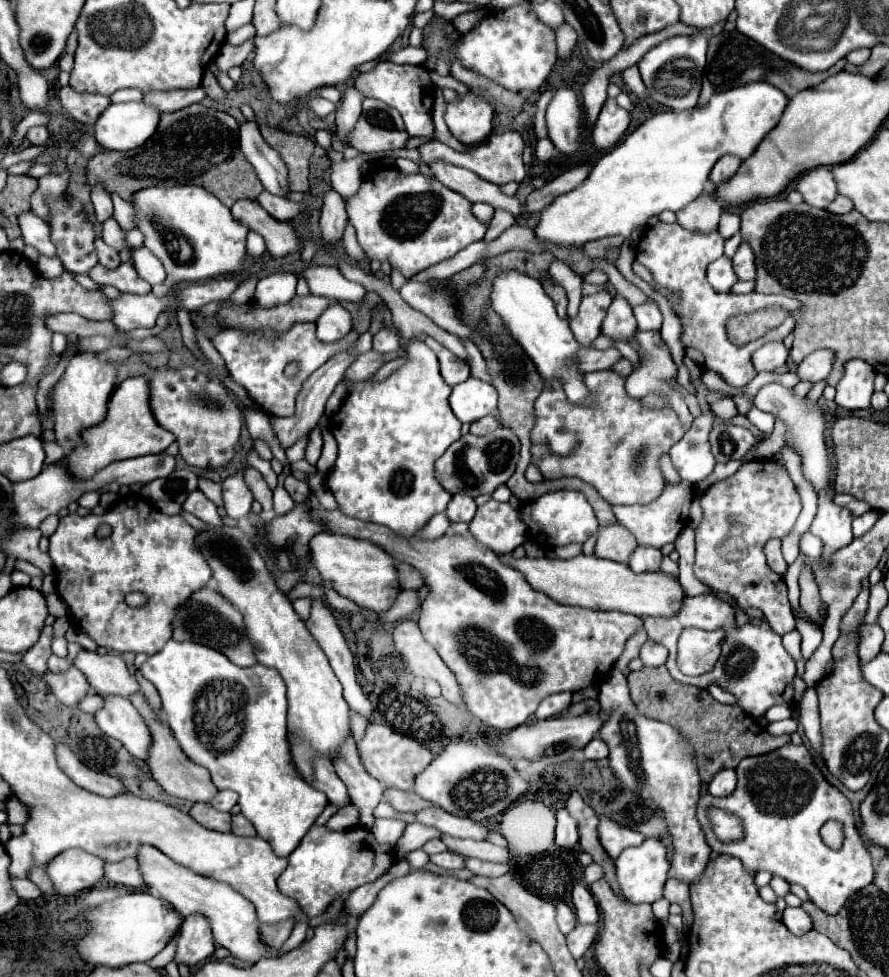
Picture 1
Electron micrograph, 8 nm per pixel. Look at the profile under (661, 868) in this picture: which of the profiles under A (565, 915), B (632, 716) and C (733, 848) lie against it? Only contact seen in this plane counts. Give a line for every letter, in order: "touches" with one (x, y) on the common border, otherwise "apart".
A: apart
B: touches (670, 866)
C: apart

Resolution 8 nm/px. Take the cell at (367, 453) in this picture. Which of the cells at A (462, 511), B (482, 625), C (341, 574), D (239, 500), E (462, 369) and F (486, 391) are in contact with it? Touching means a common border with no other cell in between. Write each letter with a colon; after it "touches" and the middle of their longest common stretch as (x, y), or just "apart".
A: touches (447, 503)
B: touches (376, 523)
C: apart
D: apart
E: touches (438, 363)
F: touches (451, 407)

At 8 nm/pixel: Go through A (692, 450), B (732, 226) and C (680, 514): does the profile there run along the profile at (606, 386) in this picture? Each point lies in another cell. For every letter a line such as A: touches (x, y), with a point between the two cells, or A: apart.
A: touches (677, 441)
B: apart
C: touches (643, 504)

